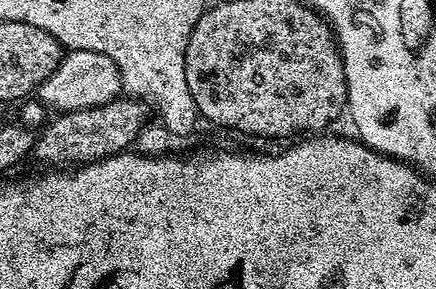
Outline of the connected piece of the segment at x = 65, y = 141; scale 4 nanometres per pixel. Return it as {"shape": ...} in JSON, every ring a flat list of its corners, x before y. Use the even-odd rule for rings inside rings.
{"shape":[[122,96,95,108,58,113,37,134,35,158,46,162,49,168,76,168,128,151,150,121,149,114,151,118,150,107,132,96]]}

